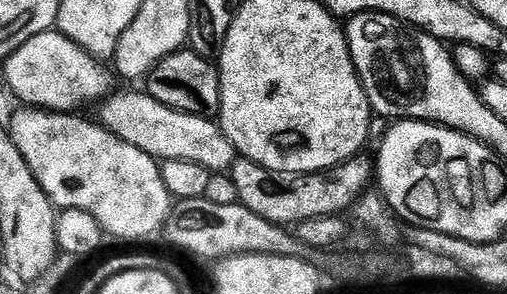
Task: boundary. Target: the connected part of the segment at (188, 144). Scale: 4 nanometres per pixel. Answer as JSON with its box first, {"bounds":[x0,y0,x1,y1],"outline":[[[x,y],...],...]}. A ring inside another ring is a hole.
{"bounds":[97,91,235,173],"outline":[[[135,91],[128,95],[112,93],[102,100],[100,107],[103,108],[100,109],[97,119],[102,126],[121,141],[141,149],[156,160],[193,161],[205,165],[212,173],[230,172],[231,166],[235,164],[235,146],[229,141],[229,137],[225,137],[218,122],[174,111],[157,102],[149,93],[138,95]]]}

